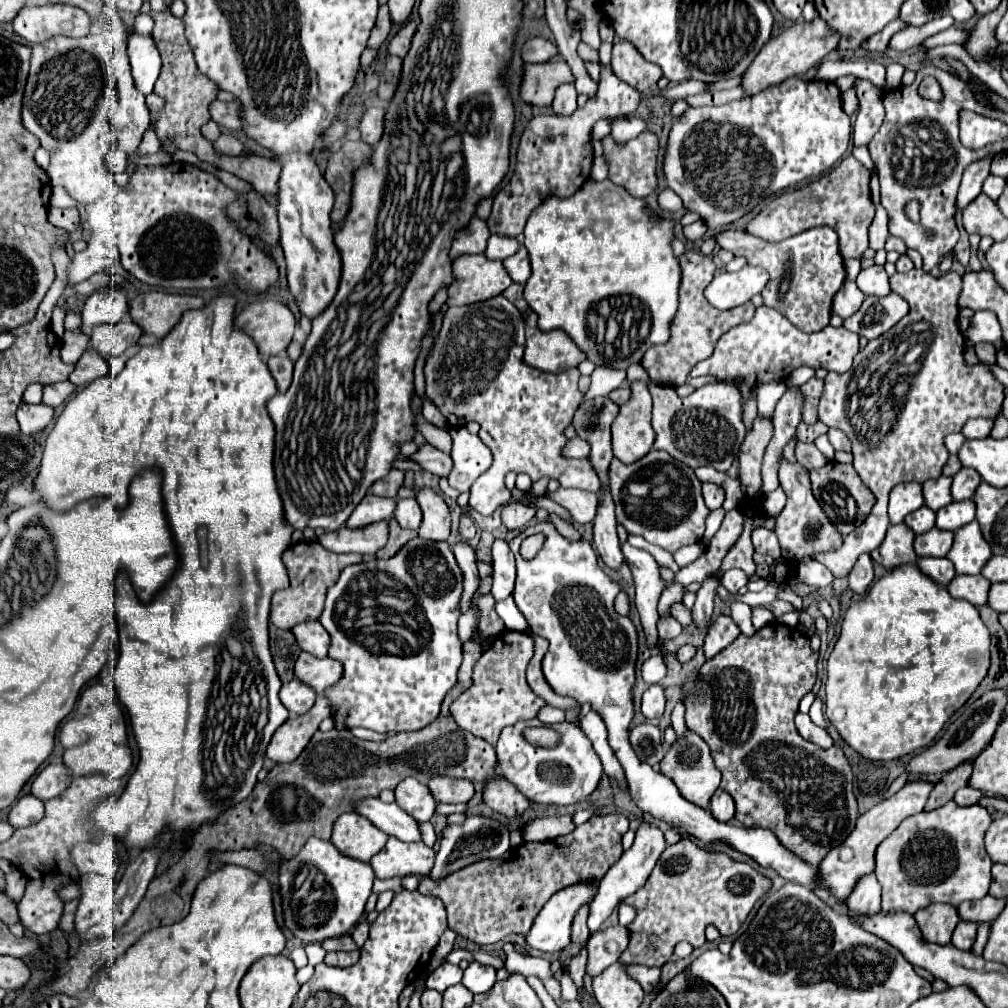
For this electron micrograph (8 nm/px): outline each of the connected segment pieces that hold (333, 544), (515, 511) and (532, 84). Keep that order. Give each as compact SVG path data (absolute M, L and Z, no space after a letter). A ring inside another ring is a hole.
M374 522L362 528L342 526L340 530L326 532L318 538L320 546L330 552L358 552L358 554L376 554L388 540L388 524Z
M510 502L508 506L502 508L502 524L508 528L508 530L520 530L524 528L532 518L534 518L534 512L536 508L528 508L524 504L518 504L518 502Z
M548 60L542 64L524 64L520 98L532 106L550 106L554 90L562 82L572 82L570 66L564 60Z

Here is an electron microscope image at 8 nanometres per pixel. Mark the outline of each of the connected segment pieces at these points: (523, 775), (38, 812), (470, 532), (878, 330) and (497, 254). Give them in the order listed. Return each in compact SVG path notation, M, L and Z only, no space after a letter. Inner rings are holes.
M538 718L516 722L512 726L506 726L500 734L500 740L496 744L498 754L498 766L502 776L512 782L530 802L540 804L556 804L556 806L568 806L568 804L580 804L590 798L590 794L598 788L598 782L602 778L602 762L592 748L592 742L582 734L582 730L572 722L560 722L552 728L562 734L560 746L546 750L530 746L522 738L522 730L528 726L544 726Z
M32 794L20 798L10 814L8 814L8 824L12 824L14 828L22 828L22 826L30 826L38 820L42 820L44 816L44 802Z
M462 516L462 518L460 518L460 534L462 534L462 538L466 538L466 540L470 540L470 538L476 536L474 520L472 520L470 516Z
M890 292L888 296L866 296L860 310L844 320L844 328L872 340L900 322L908 310L908 302L904 302L896 292Z
M492 234L492 236L488 238L488 248L486 248L484 254L486 254L490 260L506 260L508 256L516 254L518 248L520 248L520 246L518 246L516 238Z

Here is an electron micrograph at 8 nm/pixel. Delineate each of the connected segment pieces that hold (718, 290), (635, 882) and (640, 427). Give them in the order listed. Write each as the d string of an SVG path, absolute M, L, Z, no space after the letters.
M744 266L738 272L724 272L714 276L706 288L706 300L718 310L736 308L740 304L746 304L754 294L760 294L766 282L766 270Z
M642 820L640 826L636 828L636 840L634 840L632 848L626 850L626 852L622 854L622 858L620 858L620 860L604 874L604 878L600 880L598 892L596 892L596 896L594 896L592 904L590 904L588 928L590 928L592 934L594 934L594 932L600 928L600 924L612 914L612 910L620 904L620 900L624 900L626 896L630 896L630 894L634 894L636 890L640 890L640 886L644 886L644 882L648 880L648 876L650 876L650 872L652 872L656 860L660 858L660 854L664 852L666 846L668 846L668 844L666 844L666 840L664 840L664 832L662 832L656 824Z
M644 382L632 384L632 398L620 406L620 412L612 424L612 448L614 456L632 464L646 456L654 442L652 418L652 398Z

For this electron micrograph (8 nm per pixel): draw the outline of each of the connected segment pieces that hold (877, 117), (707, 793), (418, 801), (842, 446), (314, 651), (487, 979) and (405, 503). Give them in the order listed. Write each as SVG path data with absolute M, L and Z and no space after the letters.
M856 80L856 90L860 100L860 112L854 124L854 144L868 144L884 120L884 92L868 80Z
M688 732L686 734L686 740L678 740L666 752L666 756L660 762L660 770L662 770L664 776L668 776L678 786L680 794L688 802L694 802L696 806L702 806L702 808L708 808L710 798L716 792L716 788L720 784L720 778L722 778L720 772L718 772L718 768L714 766L714 760L710 756L708 744L704 744L702 738L698 734L694 734L694 732Z
M406 778L394 790L396 804L418 822L428 822L436 812L436 802L428 786L416 778Z
M830 428L830 430L828 430L828 440L830 440L830 444L834 446L836 452L838 452L838 450L850 452L850 440L848 440L848 436L846 436L844 432L840 432L840 430L836 430L836 428Z
M318 620L300 622L298 626L292 628L292 634L294 634L296 642L300 644L300 648L304 652L310 652L316 658L328 656L330 636L328 636L328 632L324 630L324 626Z
M470 962L470 966L464 970L462 984L474 994L482 994L482 992L490 990L494 982L496 982L496 970L492 966L482 966L478 962Z
M406 498L406 500L398 500L396 512L394 512L396 520L400 522L402 528L410 528L410 530L418 530L420 520L422 520L422 512L420 506L414 498Z

